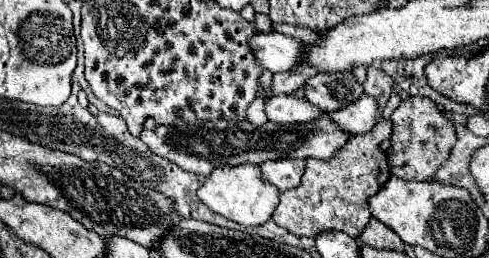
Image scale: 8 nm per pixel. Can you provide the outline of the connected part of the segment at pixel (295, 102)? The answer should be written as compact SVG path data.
M277 95L267 99L265 113L271 123L287 125L287 123L309 123L311 119L317 119L321 111L317 107L311 107L305 99L297 99L291 95Z

